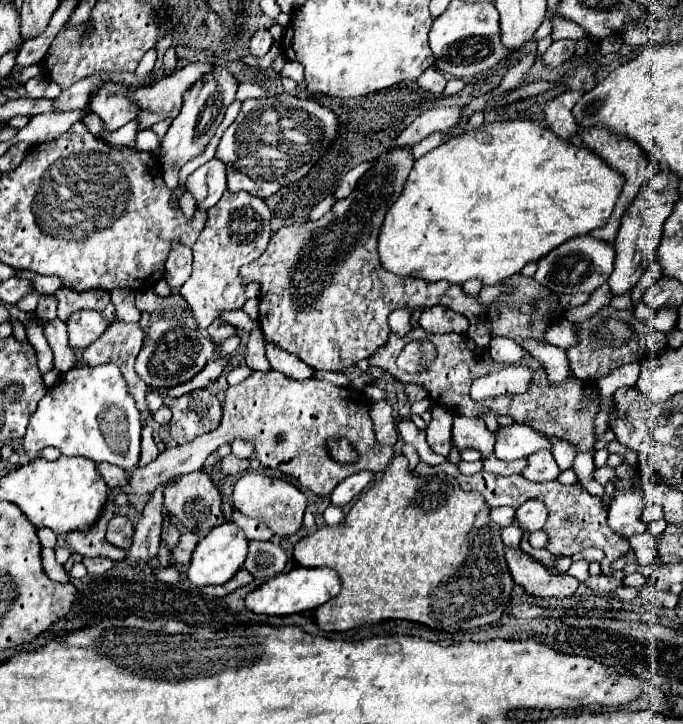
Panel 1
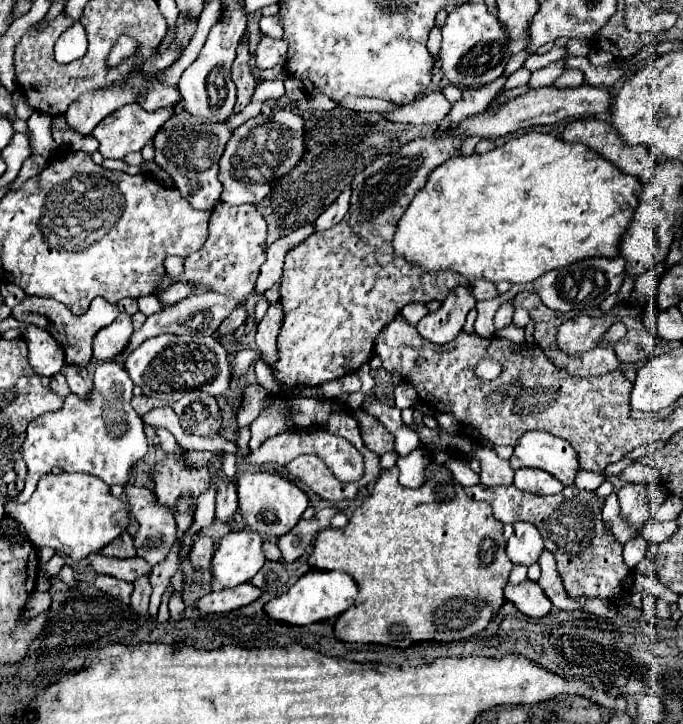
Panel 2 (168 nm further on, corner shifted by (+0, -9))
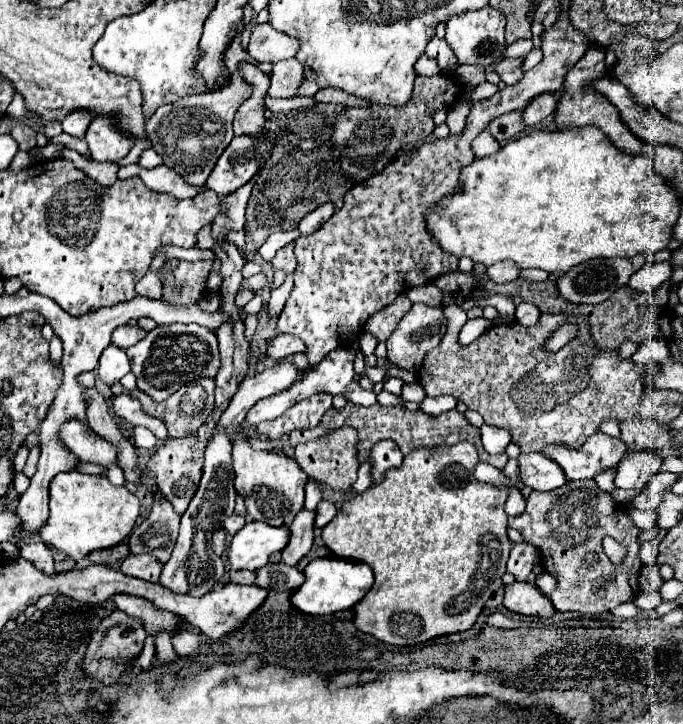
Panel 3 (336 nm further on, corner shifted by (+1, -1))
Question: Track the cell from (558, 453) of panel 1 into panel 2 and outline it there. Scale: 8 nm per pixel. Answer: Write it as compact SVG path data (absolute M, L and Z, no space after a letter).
M579 470L577 474L575 474L575 486L577 488L583 488L583 490L595 490L597 486L601 486L601 482L603 482L603 476L601 474L591 474L591 472L587 472L587 470Z

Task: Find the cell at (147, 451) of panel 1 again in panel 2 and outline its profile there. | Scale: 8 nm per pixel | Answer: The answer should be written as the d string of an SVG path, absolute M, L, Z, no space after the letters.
M177 538L175 544L171 546L171 552L167 554L167 558L165 558L163 562L159 562L159 564L153 566L153 572L151 572L151 576L149 576L151 586L153 586L151 604L149 604L149 614L151 614L151 616L155 616L157 610L159 610L161 594L165 592L165 586L167 586L169 578L179 570L179 564L181 564L181 560L179 560L179 558L181 558L179 552L181 552L181 540Z

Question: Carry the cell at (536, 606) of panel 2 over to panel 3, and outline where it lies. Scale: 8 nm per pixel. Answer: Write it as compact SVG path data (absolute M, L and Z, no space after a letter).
M518 584L506 586L504 590L504 608L522 616L538 616L538 618L552 618L554 606L550 604L550 598L544 596L534 584Z

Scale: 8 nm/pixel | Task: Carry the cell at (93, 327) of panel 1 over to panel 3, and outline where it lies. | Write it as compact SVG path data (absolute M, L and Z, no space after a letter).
M138 324L136 326L122 326L122 328L116 328L114 336L112 336L112 342L118 344L120 348L128 348L128 346L134 346L136 342L140 342L142 338L146 336L146 330L140 328Z

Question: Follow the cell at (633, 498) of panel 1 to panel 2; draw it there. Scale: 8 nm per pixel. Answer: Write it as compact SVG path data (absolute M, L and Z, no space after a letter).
M625 484L619 492L619 504L621 504L621 518L627 520L633 528L643 528L647 520L651 518L651 508L647 502L645 484Z

